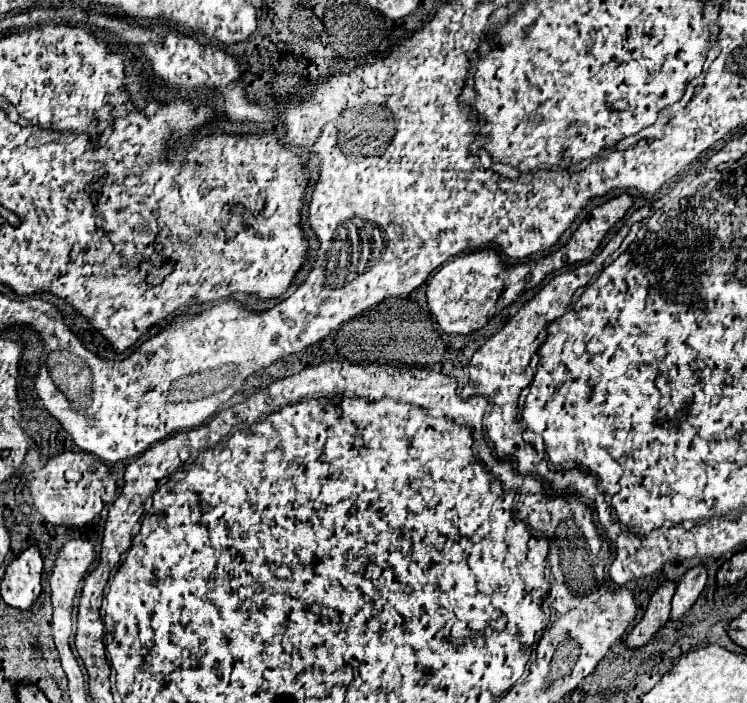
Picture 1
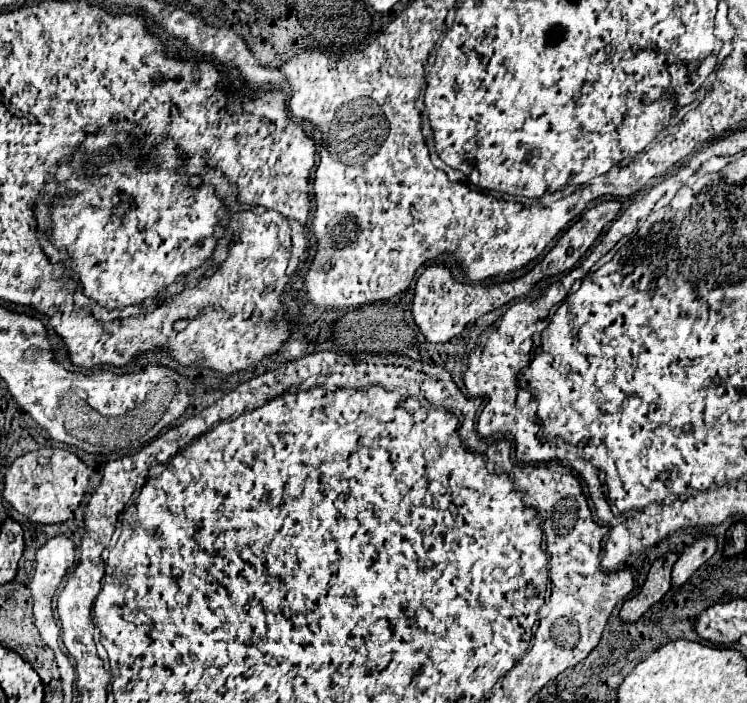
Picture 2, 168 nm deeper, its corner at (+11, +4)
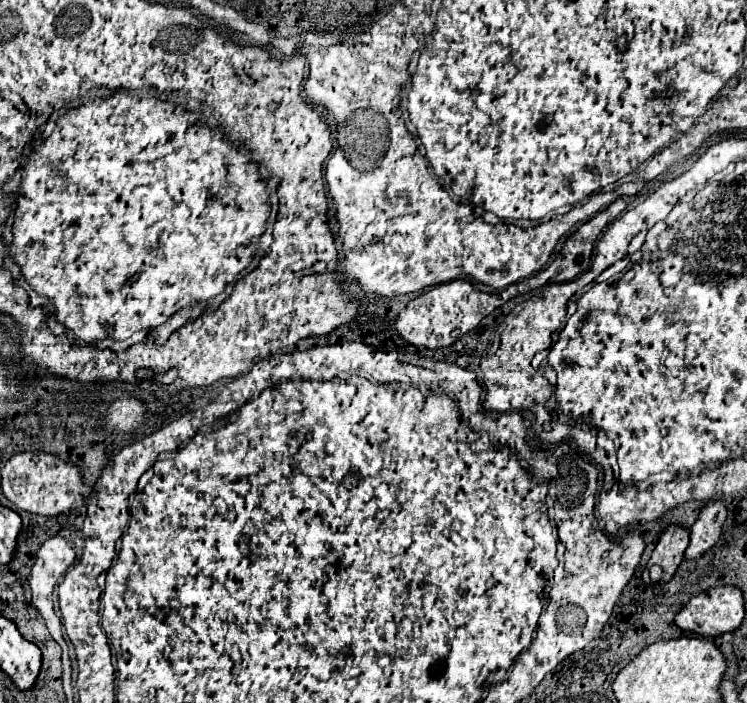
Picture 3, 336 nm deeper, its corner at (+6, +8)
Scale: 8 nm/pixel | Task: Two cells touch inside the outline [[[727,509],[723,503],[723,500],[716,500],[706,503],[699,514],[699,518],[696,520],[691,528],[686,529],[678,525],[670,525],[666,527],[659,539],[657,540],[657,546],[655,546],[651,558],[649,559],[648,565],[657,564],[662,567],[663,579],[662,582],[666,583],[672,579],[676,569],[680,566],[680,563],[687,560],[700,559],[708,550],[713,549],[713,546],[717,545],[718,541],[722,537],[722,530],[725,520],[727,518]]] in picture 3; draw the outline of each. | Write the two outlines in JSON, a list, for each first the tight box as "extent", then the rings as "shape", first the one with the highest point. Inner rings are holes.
[{"extent":[685,500,727,559],"shape":[[[723,500],[706,503],[701,508],[699,518],[689,528],[689,545],[685,551],[685,559],[700,559],[717,545],[722,537],[727,513]]]},{"extent":[648,525,689,583],"shape":[[[678,525],[666,527],[659,535],[657,546],[651,554],[648,565],[657,564],[662,567],[663,583],[672,579],[676,569],[684,561],[685,551],[689,545],[689,536],[689,529]]]}]

